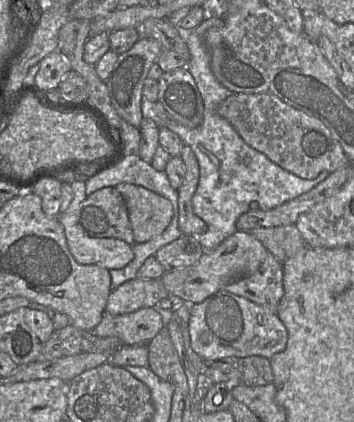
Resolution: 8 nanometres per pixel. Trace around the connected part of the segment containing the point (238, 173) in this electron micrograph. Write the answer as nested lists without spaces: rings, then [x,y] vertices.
[[[212,16],[195,29],[184,31],[190,52],[187,69],[195,80],[204,102],[204,119],[196,128],[188,128],[175,119],[157,101],[142,99],[143,118],[151,119],[158,128],[166,127],[176,133],[182,142],[191,147],[199,164],[199,182],[192,198],[194,213],[207,225],[205,232],[194,235],[205,251],[212,251],[227,237],[234,234],[240,215],[250,210],[249,203],[257,201],[261,210],[269,210],[308,192],[327,176],[321,172],[316,178],[301,178],[271,161],[265,154],[249,146],[230,124],[217,112],[219,104],[233,92],[223,86],[211,70],[211,56],[204,41],[206,30],[212,25],[221,25],[223,16]]]

